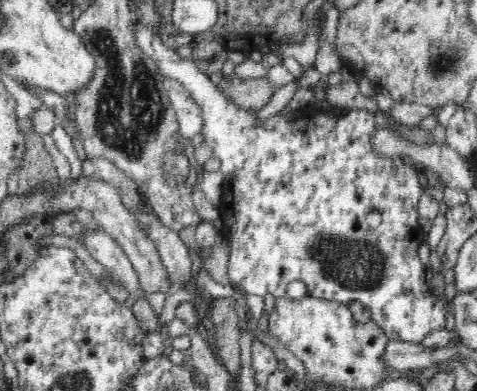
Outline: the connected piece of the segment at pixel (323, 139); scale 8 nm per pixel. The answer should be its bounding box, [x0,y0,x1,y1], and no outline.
[133,20,446,343]

